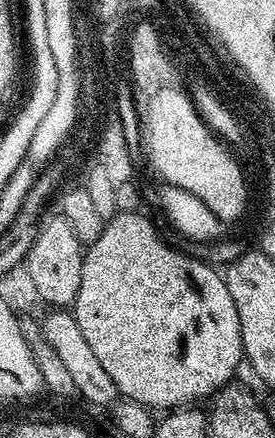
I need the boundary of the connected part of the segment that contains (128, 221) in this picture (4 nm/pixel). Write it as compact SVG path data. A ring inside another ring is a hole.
M118 213L112 220L106 222L101 229L99 241L92 243L84 252L83 277L79 281L79 293L77 299L71 305L71 314L77 318L79 329L83 329L83 337L87 337L87 345L99 357L99 365L107 369L107 377L115 381L118 392L126 400L140 403L142 407L156 409L177 409L182 405L189 405L192 399L201 399L204 395L212 396L230 382L229 379L237 371L237 366L243 363L243 348L241 346L241 326L239 325L239 313L235 309L235 301L231 301L231 293L227 293L227 285L222 272L216 266L208 263L200 263L192 254L176 251L168 247L161 240L159 232L153 228L149 219L144 219L141 213Z

